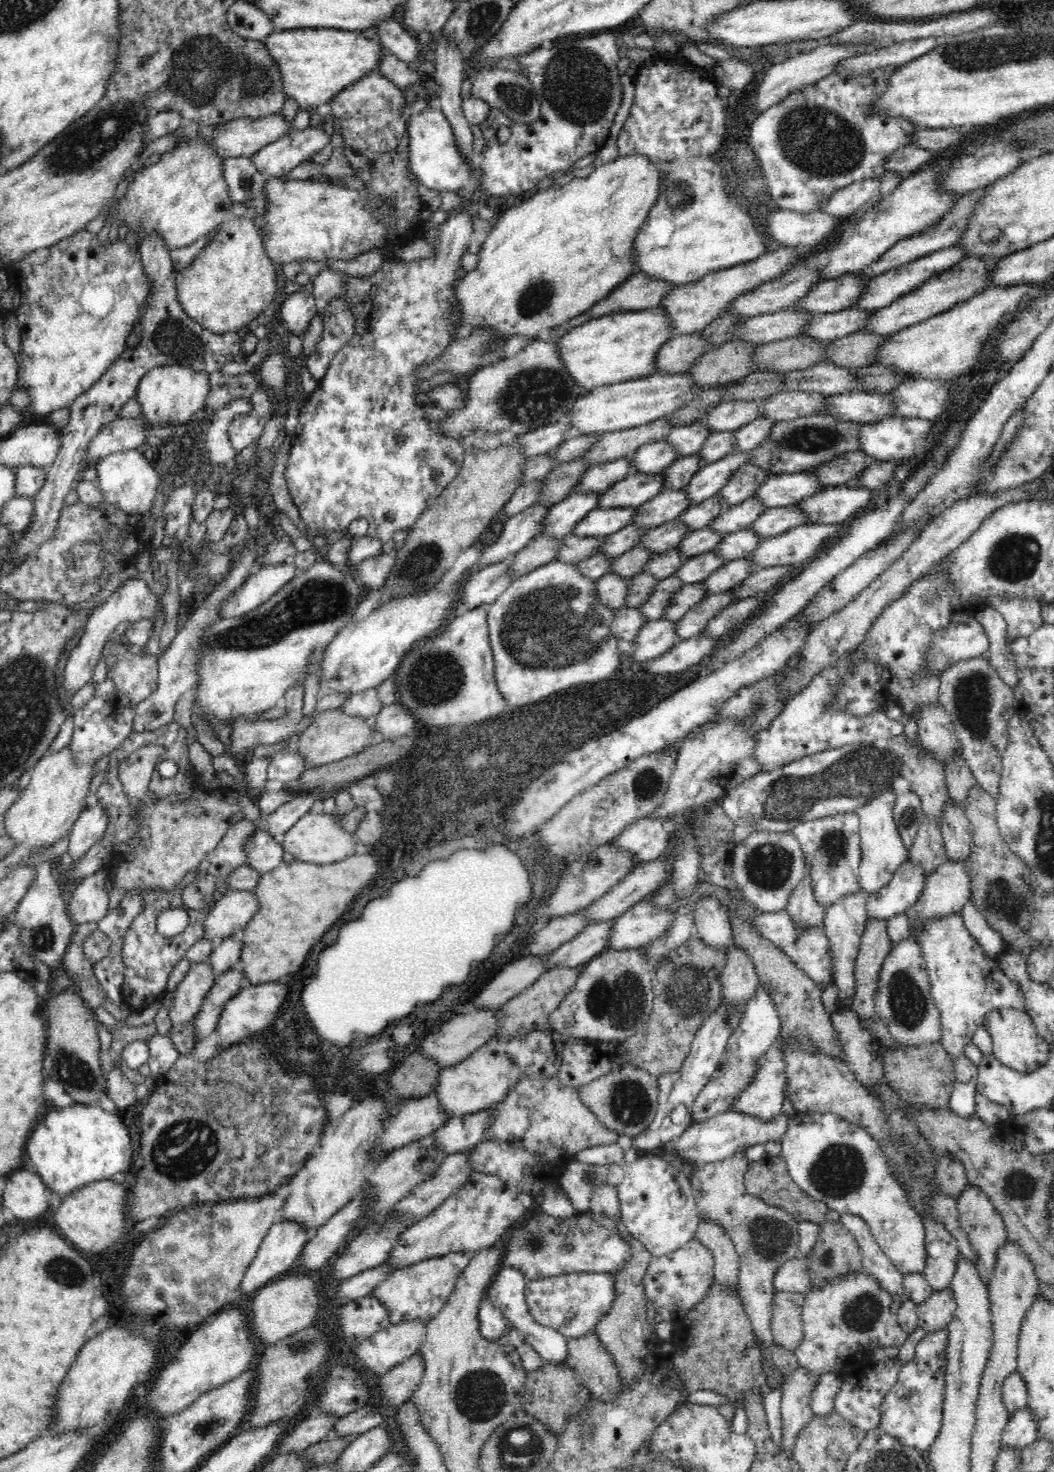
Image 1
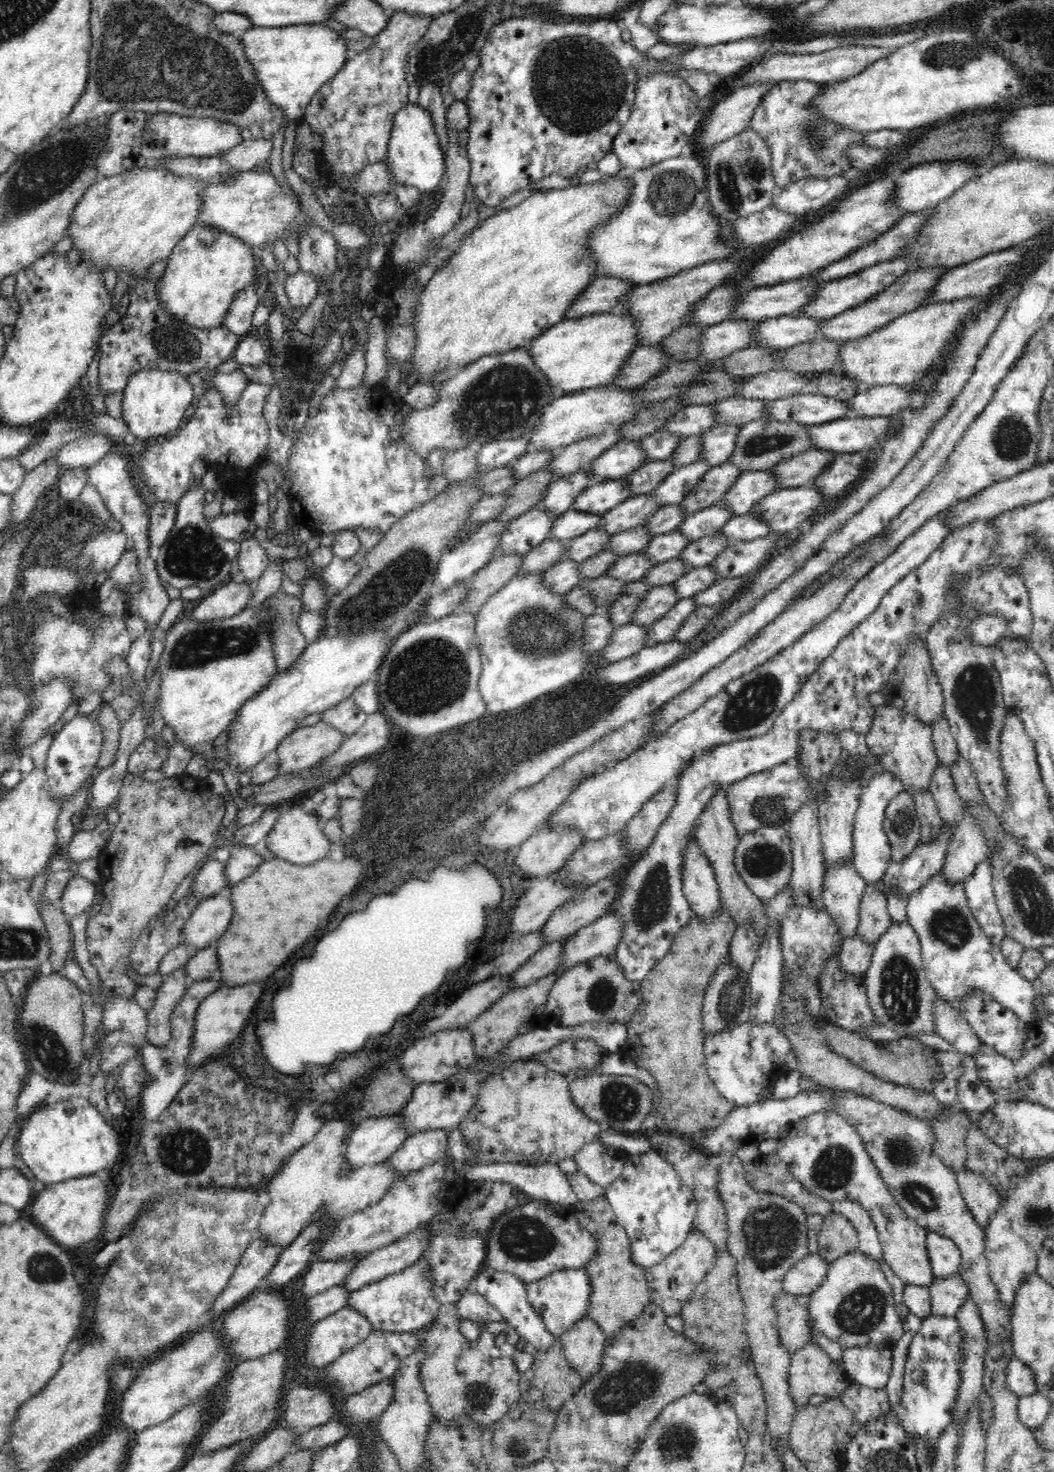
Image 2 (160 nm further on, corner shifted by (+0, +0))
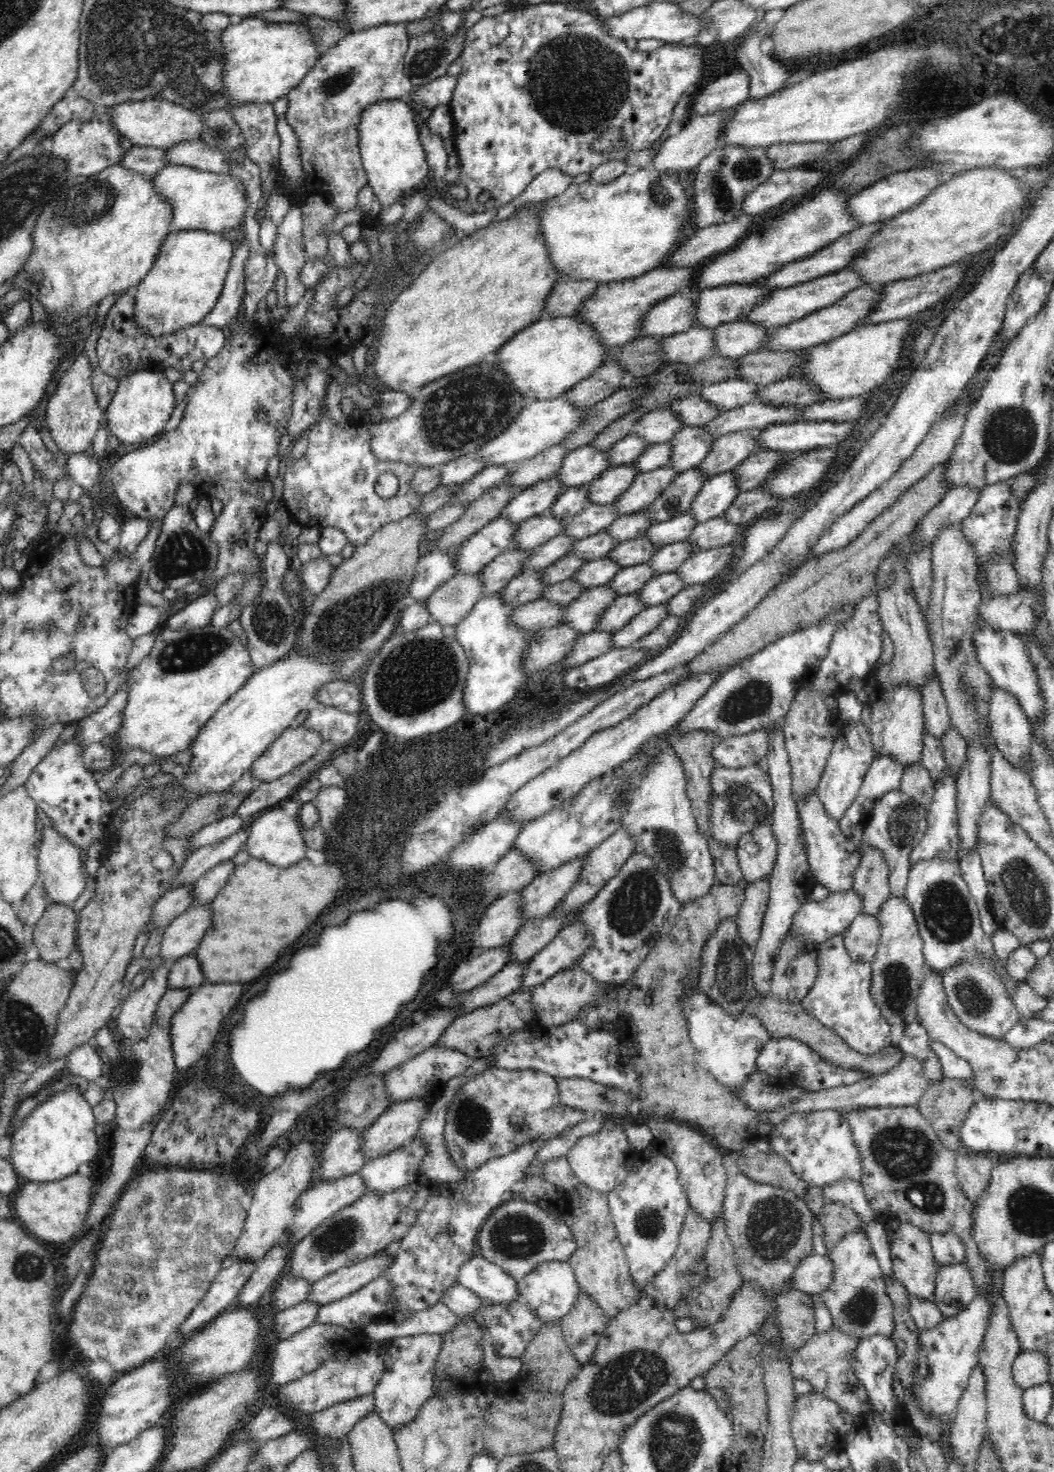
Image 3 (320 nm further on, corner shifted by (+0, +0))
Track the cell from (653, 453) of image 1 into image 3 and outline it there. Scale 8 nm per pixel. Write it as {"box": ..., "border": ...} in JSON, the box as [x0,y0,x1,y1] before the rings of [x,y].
{"box":[555,445,610,487],"border":[[[584,445],[566,453],[555,478],[566,487],[582,487],[600,478],[610,467],[606,450]]]}

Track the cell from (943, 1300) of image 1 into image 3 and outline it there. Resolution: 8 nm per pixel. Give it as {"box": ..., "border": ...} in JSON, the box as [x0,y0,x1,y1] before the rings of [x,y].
{"box":[933,1261,976,1317],"border":[[[966,1261],[938,1267],[933,1300],[945,1317],[960,1314],[976,1293],[976,1283]]]}

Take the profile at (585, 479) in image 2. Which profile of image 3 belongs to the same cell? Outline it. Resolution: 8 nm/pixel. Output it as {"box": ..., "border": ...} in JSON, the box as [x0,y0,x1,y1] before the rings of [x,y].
{"box":[500,478,566,524],"border":[[[556,478],[540,480],[532,486],[524,487],[514,500],[510,499],[508,508],[504,508],[504,512],[500,512],[500,517],[518,524],[528,518],[545,515],[552,508],[554,500],[564,490],[566,490],[566,485],[560,483]]]}

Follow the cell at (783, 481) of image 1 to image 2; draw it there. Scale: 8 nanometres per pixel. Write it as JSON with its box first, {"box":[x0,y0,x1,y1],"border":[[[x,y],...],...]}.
{"box":[719,471,782,515],"border":[[[742,471],[719,504],[726,505],[732,515],[746,515],[754,504],[776,490],[782,489],[776,485],[776,477],[769,471]]]}

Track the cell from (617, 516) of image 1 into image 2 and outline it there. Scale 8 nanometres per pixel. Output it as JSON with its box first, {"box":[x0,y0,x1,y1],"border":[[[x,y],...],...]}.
{"box":[549,509,602,540],"border":[[[574,509],[558,515],[558,518],[552,522],[549,530],[551,540],[568,540],[576,538],[588,530],[596,529],[602,520],[602,514],[586,514]]]}

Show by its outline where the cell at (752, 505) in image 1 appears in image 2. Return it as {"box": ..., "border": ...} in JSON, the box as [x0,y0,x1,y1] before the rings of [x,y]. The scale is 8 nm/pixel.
{"box":[677,504,732,541],"border":[[[718,504],[704,508],[694,514],[688,514],[684,522],[678,526],[677,531],[681,532],[688,541],[698,540],[702,536],[710,536],[719,532],[720,528],[732,518],[732,513],[726,505]]]}

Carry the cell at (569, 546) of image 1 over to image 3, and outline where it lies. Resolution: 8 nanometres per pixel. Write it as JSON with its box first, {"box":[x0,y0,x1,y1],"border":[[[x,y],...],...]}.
{"box":[479,550,532,596],"border":[[[510,550],[486,564],[479,572],[483,582],[483,596],[501,592],[510,579],[522,574],[530,554],[532,551]]]}

